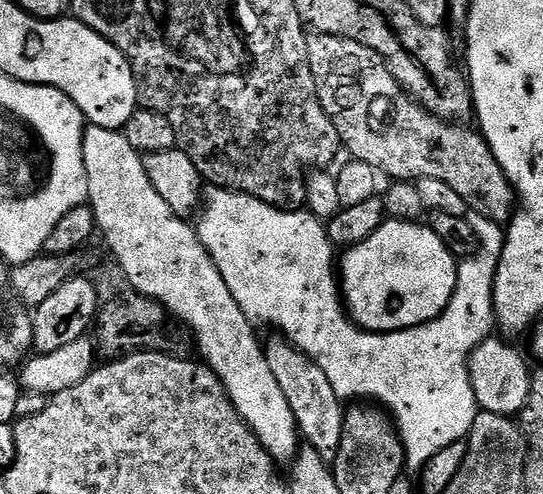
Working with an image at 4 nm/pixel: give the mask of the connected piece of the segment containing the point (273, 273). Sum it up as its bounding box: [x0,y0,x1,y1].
[196,187,506,470]

